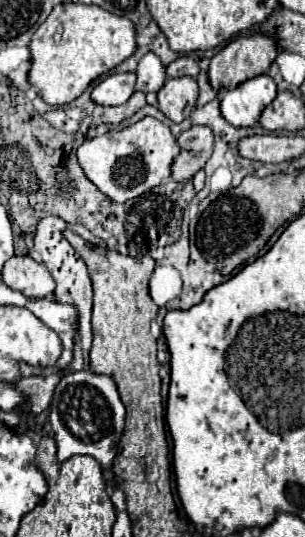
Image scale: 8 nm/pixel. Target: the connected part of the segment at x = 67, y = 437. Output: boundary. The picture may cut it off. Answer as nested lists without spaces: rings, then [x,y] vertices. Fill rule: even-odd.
[[[90,370],[64,374],[54,388],[54,398],[50,402],[50,426],[58,446],[58,460],[66,462],[76,454],[88,454],[94,456],[104,470],[110,470],[124,430],[124,414],[124,404],[110,376],[94,374]]]

